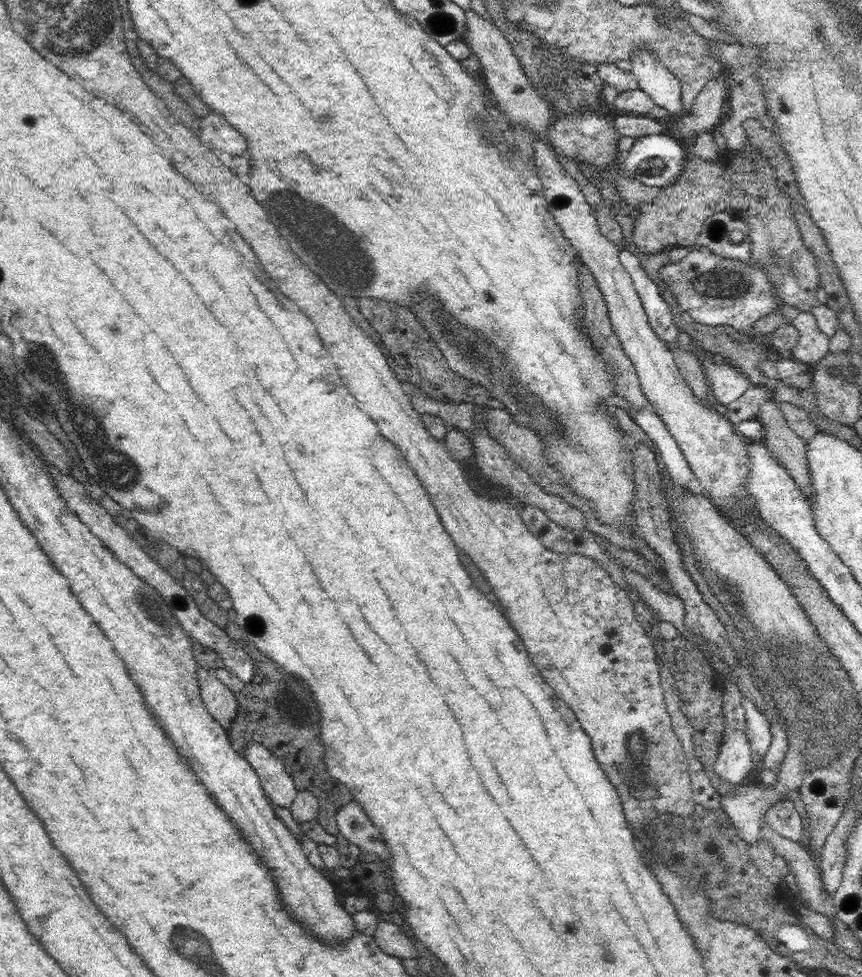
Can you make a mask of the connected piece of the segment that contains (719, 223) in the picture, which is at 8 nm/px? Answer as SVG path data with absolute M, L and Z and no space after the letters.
M724 208L709 216L701 228L695 244L710 249L722 258L750 262L751 240L747 208Z

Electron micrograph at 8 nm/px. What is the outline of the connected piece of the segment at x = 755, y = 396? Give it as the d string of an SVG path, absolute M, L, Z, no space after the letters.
M752 386L734 402L722 406L723 413L738 426L739 422L757 418L760 407L768 397L770 394L766 393L765 387Z

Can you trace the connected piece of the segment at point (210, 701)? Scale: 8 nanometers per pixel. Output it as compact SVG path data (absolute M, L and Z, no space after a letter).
M197 668L200 696L207 711L227 729L237 713L235 694L211 670Z

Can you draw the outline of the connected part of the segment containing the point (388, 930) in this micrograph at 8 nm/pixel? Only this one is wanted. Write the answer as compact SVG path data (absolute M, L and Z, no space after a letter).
M390 921L377 922L378 931L374 935L375 941L380 945L380 948L400 960L414 959L418 954L416 948L410 944L408 936L400 930L400 926Z

